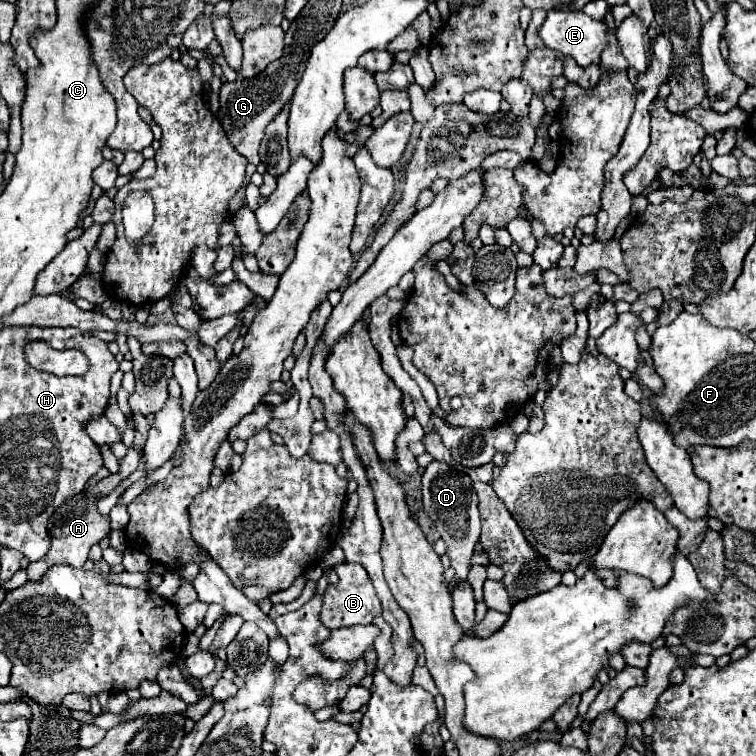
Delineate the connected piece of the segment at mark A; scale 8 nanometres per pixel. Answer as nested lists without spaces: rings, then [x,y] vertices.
[[[85,492],[69,498],[61,508],[55,510],[55,514],[51,518],[51,524],[49,524],[49,530],[51,530],[51,536],[53,536],[51,548],[49,548],[49,552],[47,552],[47,556],[43,560],[39,560],[37,564],[29,564],[27,566],[27,578],[29,578],[29,582],[41,582],[41,578],[45,576],[45,572],[51,566],[55,566],[55,564],[69,564],[69,566],[75,566],[75,568],[83,568],[91,546],[99,544],[111,532],[109,518],[103,518],[99,514],[97,500],[87,498]]]

